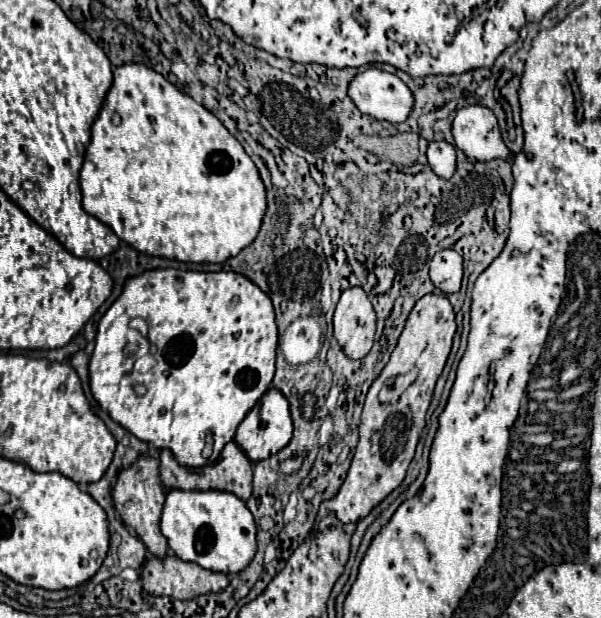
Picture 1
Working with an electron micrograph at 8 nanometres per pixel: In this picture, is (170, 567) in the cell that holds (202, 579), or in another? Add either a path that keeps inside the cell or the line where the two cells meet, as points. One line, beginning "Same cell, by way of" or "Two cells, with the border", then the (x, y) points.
Same cell, by way of (194, 586), (175, 564)

